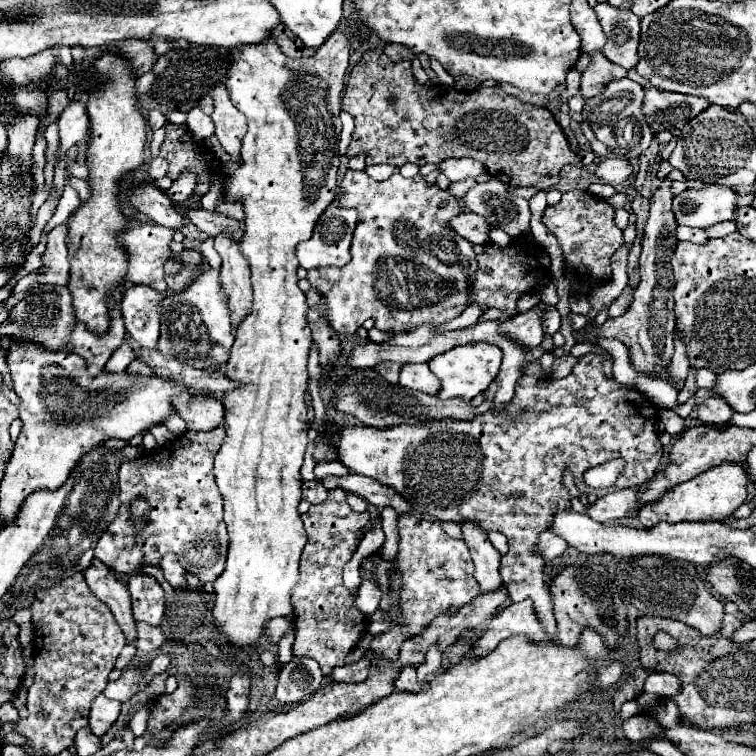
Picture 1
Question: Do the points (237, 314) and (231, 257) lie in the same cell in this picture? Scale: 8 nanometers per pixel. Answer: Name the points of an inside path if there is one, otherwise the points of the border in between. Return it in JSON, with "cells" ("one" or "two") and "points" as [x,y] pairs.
{"cells":"one","points":[[245,296]]}

